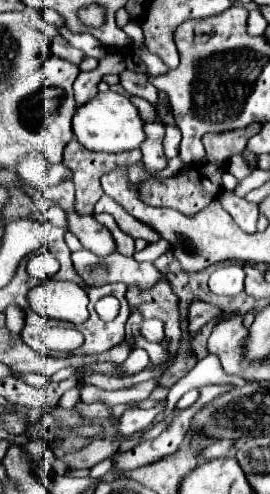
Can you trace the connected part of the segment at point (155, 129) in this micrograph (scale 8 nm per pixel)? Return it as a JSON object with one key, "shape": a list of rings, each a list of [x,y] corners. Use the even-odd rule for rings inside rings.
{"shape":[[[147,124],[145,126],[145,140],[143,144],[139,146],[143,158],[141,158],[141,164],[143,168],[153,176],[157,178],[161,170],[167,168],[167,156],[163,152],[163,146],[161,146],[161,140],[163,140],[163,126],[161,124]]]}

